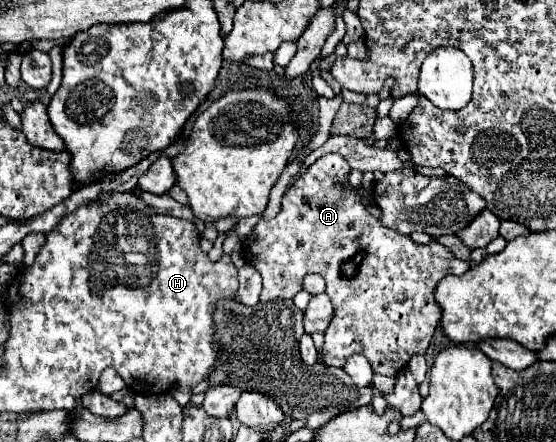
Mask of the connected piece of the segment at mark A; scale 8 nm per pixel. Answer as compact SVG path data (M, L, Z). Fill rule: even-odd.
M329 153L317 159L301 177L293 181L293 185L283 195L283 207L279 215L271 221L261 219L253 229L255 239L249 247L245 247L243 257L247 265L255 267L263 275L263 291L261 301L271 299L293 299L295 293L301 291L301 281L311 271L323 271L323 279L327 283L327 295L331 297L335 317L325 331L325 345L323 345L323 359L329 367L343 367L345 359L353 353L361 353L367 357L375 373L395 377L415 353L425 353L429 341L439 325L441 307L435 301L435 287L445 275L461 275L465 273L471 263L455 257L445 245L429 243L417 245L407 235L401 235L393 229L381 225L365 205L361 203L359 189L351 187L347 175L351 167L345 159L337 153ZM357 251L363 253L363 261L359 267L359 275L355 279L345 279L341 275L341 263L351 259Z

